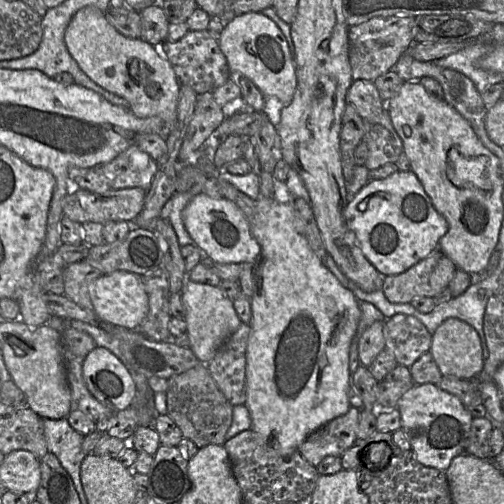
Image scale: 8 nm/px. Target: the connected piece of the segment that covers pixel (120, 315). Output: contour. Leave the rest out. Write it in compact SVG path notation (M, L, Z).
M114 271L109 274L102 274L90 283L89 294L94 312L99 320L129 330L138 330L149 312L148 295L141 276L131 272Z

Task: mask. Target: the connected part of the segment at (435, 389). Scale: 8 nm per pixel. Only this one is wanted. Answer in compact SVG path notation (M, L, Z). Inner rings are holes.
M435 384L414 385L400 398L396 409L400 413L401 429L407 434L410 450L422 465L446 471L452 459L466 450L473 417L457 396Z

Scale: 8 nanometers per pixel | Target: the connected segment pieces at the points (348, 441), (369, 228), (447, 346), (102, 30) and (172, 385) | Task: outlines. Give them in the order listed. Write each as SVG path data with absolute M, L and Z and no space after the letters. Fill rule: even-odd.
M350 407L345 415L331 420L310 434L298 452L314 467L328 456L341 457L356 443L360 410Z
M396 171L384 179L369 180L350 200L343 212L347 227L354 233L365 258L385 276L398 275L438 250L439 240L448 231L448 222L432 205L412 171Z
M457 318L444 320L432 334L431 353L443 377L476 379L484 357L478 333Z
M87 6L72 17L64 35L70 55L81 70L103 89L129 102L130 111L139 118L158 116L168 126L168 134L177 118L180 83L159 47L141 38L127 38L106 19L105 12Z
M198 363L195 367L168 379L166 390L167 414L180 428L183 437L191 440L198 448L214 444L224 445L226 433L232 423L233 405L226 399L212 378L206 364Z

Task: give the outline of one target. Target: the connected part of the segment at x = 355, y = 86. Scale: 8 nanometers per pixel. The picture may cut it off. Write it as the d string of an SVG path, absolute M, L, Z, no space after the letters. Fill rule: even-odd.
M353 80L347 92L347 103L350 103L355 108L357 114L362 119L378 115L384 107L384 102L382 101L376 86L369 80Z

